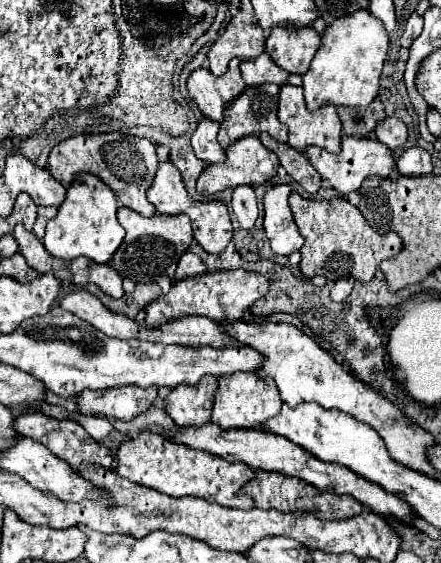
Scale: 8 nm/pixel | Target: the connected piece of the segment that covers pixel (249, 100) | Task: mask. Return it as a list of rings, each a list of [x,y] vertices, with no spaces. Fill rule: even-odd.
[[[258,85],[258,87],[246,87],[246,91],[234,99],[228,107],[226,107],[226,119],[220,123],[220,133],[218,133],[218,141],[224,149],[228,149],[230,143],[248,137],[248,135],[260,135],[260,133],[268,133],[272,135],[276,141],[286,141],[288,135],[288,127],[284,123],[278,121],[276,117],[276,109],[278,109],[278,91],[280,85]]]

